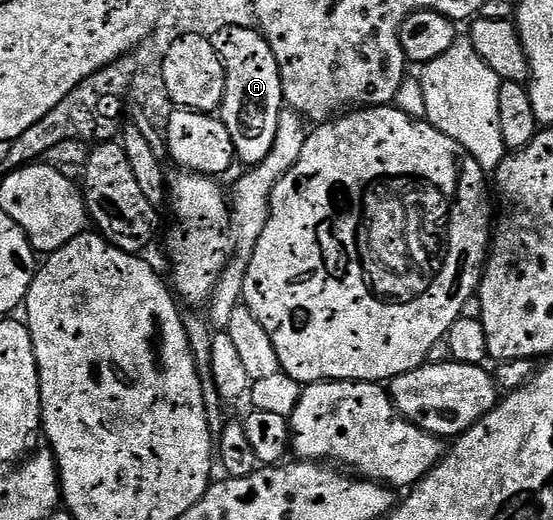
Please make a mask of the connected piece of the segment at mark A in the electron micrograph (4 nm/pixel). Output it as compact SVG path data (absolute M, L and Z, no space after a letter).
M253 26L221 29L214 35L212 42L226 70L224 101L220 108L221 121L232 135L237 162L257 165L272 150L272 141L276 141L276 125L280 125L280 113L284 110L276 57L270 43Z

